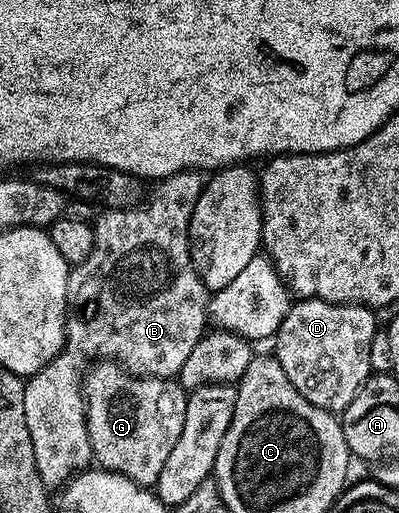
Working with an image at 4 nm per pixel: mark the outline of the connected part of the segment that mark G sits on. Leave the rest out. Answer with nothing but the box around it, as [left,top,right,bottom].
[83,360,188,487]

